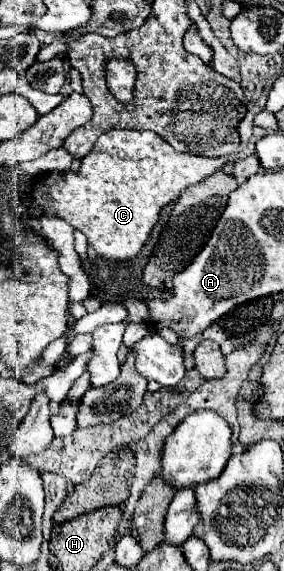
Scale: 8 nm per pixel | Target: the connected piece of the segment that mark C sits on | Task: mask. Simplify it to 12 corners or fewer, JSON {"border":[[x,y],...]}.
{"border":[[109,130],[33,200],[101,258],[139,254],[181,190],[227,158]]}

